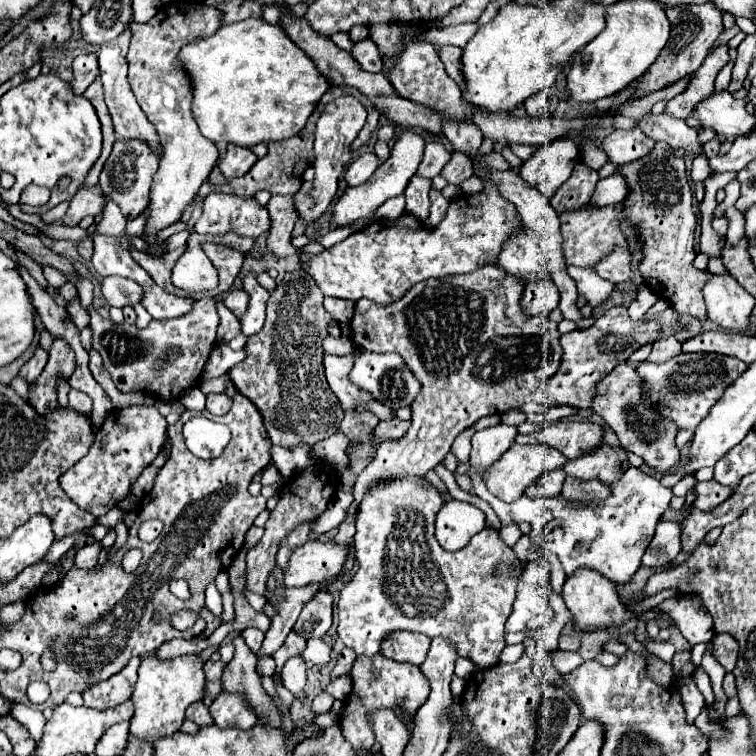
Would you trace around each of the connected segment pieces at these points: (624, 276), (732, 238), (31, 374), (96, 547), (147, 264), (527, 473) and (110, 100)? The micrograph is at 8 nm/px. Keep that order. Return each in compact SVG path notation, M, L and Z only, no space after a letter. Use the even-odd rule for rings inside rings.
M613 248L613 252L609 254L609 258L607 256L601 258L593 268L595 268L595 272L601 278L605 278L605 280L609 280L613 284L625 282L633 274L633 270L631 270L631 256L623 248Z
M727 208L725 218L729 220L729 232L727 232L725 238L727 238L727 242L735 244L737 240L741 240L745 236L745 220L735 208Z
M37 346L35 354L23 364L19 376L23 376L27 382L33 382L33 380L43 372L45 364L47 364L47 352L45 352L41 346Z
M95 540L93 544L87 544L83 550L79 550L77 558L75 558L75 566L79 568L93 568L99 560L99 552L103 550L103 544L99 540Z
M186 245L169 252L167 256L159 256L159 258L153 258L153 256L145 256L145 252L139 252L139 250L131 250L131 256L137 264L141 264L149 276L155 280L157 286L165 288L167 292L171 294L177 294L177 296L183 296L185 290L177 290L173 284L171 284L171 270L175 266L175 262L181 258L185 252Z
M513 444L507 452L503 452L499 456L499 460L495 464L491 464L483 474L483 482L485 486L489 488L489 492L493 492L497 498L501 498L503 502L513 502L517 500L525 488L529 484L533 484L543 472L547 470L555 470L555 468L561 468L563 464L567 462L565 456L559 456L559 452L555 452L555 448L547 448L543 444L535 444L535 446L519 446L519 444Z
M123 32L119 34L115 40L107 42L107 44L101 44L99 52L97 52L97 62L99 62L99 78L103 82L103 88L105 88L105 102L109 106L109 114L113 118L113 126L115 126L115 132L123 138L123 140L143 140L147 142L153 150L161 150L161 140L159 140L159 134L155 130L155 126L147 120L145 112L141 110L141 106L137 104L131 88L129 88L129 82L127 82L127 60L125 60L125 54L127 54L127 48L129 48L129 40L131 40L131 32Z

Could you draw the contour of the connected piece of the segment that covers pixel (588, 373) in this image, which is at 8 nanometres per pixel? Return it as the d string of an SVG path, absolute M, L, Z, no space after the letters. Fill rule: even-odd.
M625 306L609 308L601 318L595 320L591 328L573 330L569 334L561 334L559 342L563 348L563 362L559 370L543 382L539 390L539 402L545 406L573 406L573 408L591 408L591 400L595 398L595 386L603 380L615 366L627 362L627 358L645 344L657 342L657 338L667 338L683 330L685 326L679 322L679 314L669 306L665 312L657 314L653 320L631 320Z

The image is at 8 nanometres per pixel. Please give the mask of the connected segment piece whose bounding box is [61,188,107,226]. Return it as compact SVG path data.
M89 188L79 190L69 204L67 214L61 218L63 226L77 226L85 216L101 212L105 208L105 202L107 202L107 198L103 198L95 190L89 190Z

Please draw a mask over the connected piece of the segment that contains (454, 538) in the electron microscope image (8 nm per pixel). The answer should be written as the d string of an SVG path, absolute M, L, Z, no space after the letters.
M451 500L441 506L435 522L435 538L445 550L461 550L469 540L485 528L485 514L459 500Z

